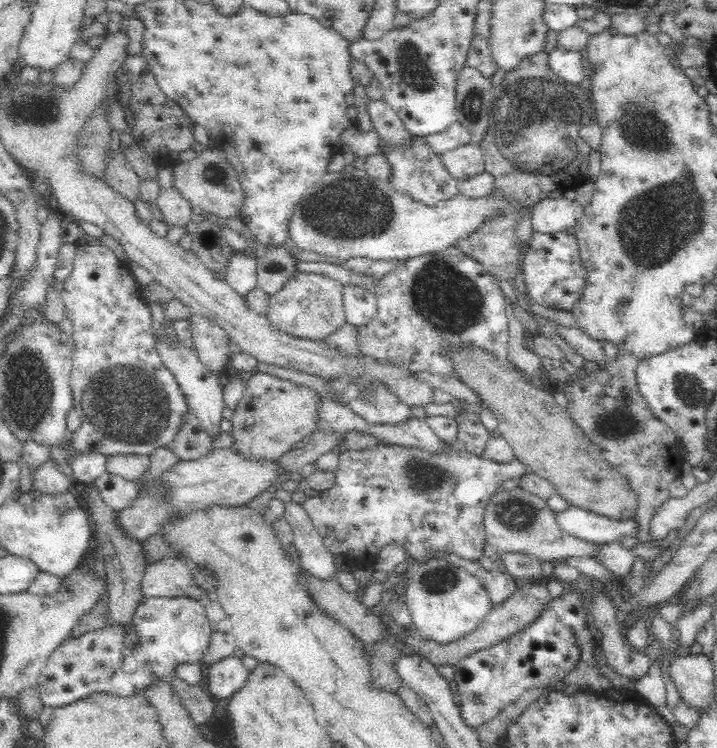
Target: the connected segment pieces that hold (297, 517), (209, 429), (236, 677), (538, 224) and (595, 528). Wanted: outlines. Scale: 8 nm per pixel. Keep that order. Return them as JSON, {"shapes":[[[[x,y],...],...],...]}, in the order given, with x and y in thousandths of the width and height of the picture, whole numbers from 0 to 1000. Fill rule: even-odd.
{"shapes":[[[[399,668],[393,674],[393,690],[409,709],[410,733],[425,767],[449,778],[470,778],[473,759],[466,743],[456,737],[421,676],[410,668]]],[[[219,457],[218,467],[222,468],[227,483],[234,493],[244,500],[244,505],[255,520],[266,551],[273,556],[273,560],[280,566],[285,576],[297,588],[304,588],[310,583],[310,548],[314,545],[314,519],[310,505],[300,497],[294,497],[279,481],[278,477],[271,475],[268,469],[252,459],[245,465],[230,465]]],[[[324,876],[290,889],[287,902],[290,925],[310,934],[322,933],[335,920],[340,920],[350,897],[340,890],[338,881]]],[[[801,262],[762,263],[755,266],[742,281],[745,306],[773,310],[775,306],[794,306],[817,289],[817,275]]],[[[795,676],[775,690],[778,701],[795,714],[837,727],[868,725],[870,719],[884,719],[893,711],[893,694],[877,691],[848,691]]]]}

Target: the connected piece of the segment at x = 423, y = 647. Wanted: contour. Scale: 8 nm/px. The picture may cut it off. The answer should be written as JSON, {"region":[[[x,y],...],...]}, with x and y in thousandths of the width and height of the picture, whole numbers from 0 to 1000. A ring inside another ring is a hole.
{"region":[[[739,779],[739,783],[731,782],[721,786],[700,807],[685,811],[675,829],[658,845],[632,861],[616,862],[594,857],[583,845],[570,844],[569,840],[561,848],[565,850],[566,860],[577,870],[591,873],[608,890],[612,888],[636,888],[653,876],[690,864],[703,856],[721,850],[728,842],[739,840],[753,824],[759,824],[762,816],[767,816],[773,810],[773,802],[760,781]]]}

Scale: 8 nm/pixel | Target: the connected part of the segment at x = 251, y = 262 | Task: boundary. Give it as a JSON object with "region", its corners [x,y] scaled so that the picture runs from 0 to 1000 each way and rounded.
{"region":[[[340,336],[325,340],[314,361],[312,374],[324,384],[324,388],[338,396],[357,384],[358,350],[354,342]]]}

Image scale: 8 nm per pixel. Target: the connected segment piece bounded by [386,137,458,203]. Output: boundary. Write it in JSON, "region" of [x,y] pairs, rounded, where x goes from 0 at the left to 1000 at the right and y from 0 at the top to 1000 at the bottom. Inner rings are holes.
{"region":[[[583,183],[575,198],[543,203],[538,209],[547,219],[547,233],[544,233],[543,242],[552,253],[569,255],[597,271],[607,269],[611,263],[639,257],[637,241],[621,229],[614,211],[600,206],[600,202],[593,198],[589,183]]]}

